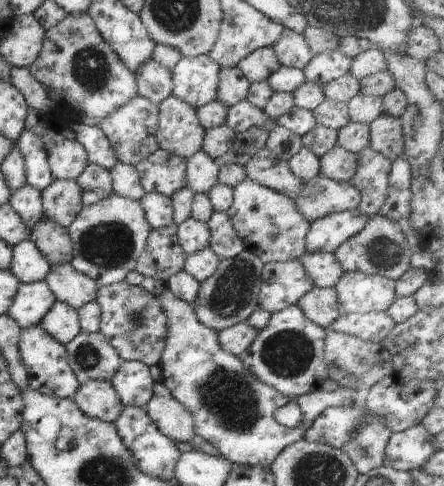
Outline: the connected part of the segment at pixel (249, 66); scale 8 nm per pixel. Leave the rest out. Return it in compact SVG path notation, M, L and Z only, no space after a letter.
M272 47L252 52L239 63L239 70L252 84L254 82L267 81L267 79L280 68L280 64Z

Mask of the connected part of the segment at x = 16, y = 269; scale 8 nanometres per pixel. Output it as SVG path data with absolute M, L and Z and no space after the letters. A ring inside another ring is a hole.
M23 241L13 248L13 254L14 259L9 270L20 283L45 280L51 265L34 242Z

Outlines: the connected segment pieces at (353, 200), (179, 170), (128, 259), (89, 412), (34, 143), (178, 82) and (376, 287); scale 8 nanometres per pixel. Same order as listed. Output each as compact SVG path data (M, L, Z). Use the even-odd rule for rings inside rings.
M317 175L303 182L292 202L296 211L311 224L333 213L357 209L361 197L350 182L340 183Z
M158 148L136 164L142 189L145 193L159 193L171 198L186 187L185 162L179 155Z
M113 193L101 202L84 205L69 231L71 266L100 287L122 283L135 270L151 232L139 201Z
M95 379L80 384L73 402L88 417L115 423L125 408L110 381Z
M25 126L15 144L24 156L25 182L40 193L47 190L48 186L55 182L55 179L48 163L43 140L38 134L35 134L33 129Z
M207 55L182 57L172 68L173 95L194 109L217 98L220 68Z
M345 272L343 278L333 287L337 293L340 315L351 313L384 313L396 302L395 282L385 277L368 275L362 272Z

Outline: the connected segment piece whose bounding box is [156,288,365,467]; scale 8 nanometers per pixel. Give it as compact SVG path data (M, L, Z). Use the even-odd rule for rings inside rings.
M165 288L165 292L156 296L160 300L160 305L168 318L168 337L158 365L162 370L161 383L172 394L172 397L189 411L193 421L193 432L212 444L220 452L221 457L228 460L233 466L271 467L282 450L304 439L307 431L315 424L318 416L328 408L352 407L363 400L365 393L362 390L339 387L338 390L324 391L317 388L317 390L309 391L294 400L305 417L301 426L290 429L278 425L273 418L276 410L293 401L284 397L272 386L256 378L250 370L247 370L239 356L224 351L219 344L219 332L201 324L192 306L177 300L167 288Z

